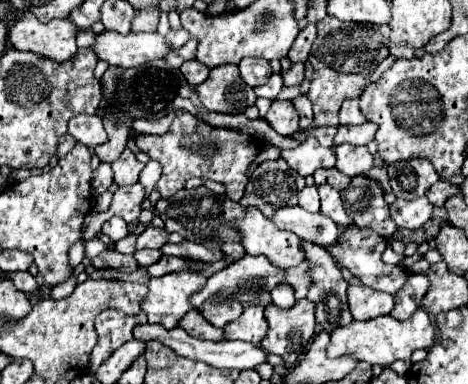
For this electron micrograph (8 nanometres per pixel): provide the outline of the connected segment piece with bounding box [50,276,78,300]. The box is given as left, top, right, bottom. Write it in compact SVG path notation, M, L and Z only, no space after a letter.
M70 277L67 281L62 284L56 285L52 288L50 297L59 300L69 296L78 285L76 277Z

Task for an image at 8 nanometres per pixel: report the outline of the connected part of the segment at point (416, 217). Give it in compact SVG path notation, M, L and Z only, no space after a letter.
M417 197L413 201L397 199L391 205L391 217L399 229L423 227L429 221L431 211L433 211L433 205L429 205L429 201L425 201L425 197Z

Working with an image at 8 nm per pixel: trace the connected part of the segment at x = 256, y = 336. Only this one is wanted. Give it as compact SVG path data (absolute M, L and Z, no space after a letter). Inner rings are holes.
M261 305L247 307L243 315L237 321L233 321L233 325L225 327L225 339L241 339L253 345L261 345L265 335L267 335L267 321Z

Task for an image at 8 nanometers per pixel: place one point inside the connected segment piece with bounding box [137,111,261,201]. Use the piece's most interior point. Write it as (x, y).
(191, 148)

